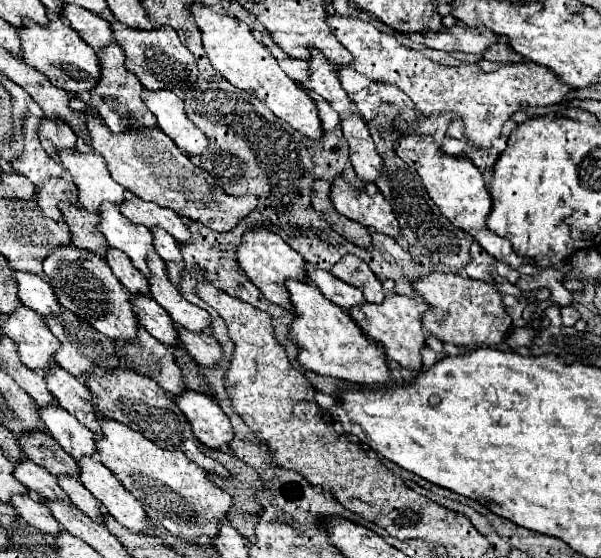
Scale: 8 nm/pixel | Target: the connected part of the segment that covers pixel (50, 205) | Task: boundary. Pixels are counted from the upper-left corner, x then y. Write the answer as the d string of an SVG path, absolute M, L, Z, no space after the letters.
M64 178L64 180L48 180L42 188L38 186L38 196L36 196L38 206L42 208L42 212L56 220L56 222L64 222L64 214L58 208L60 202L68 202L74 206L80 206L80 198L78 198L78 188L72 180Z

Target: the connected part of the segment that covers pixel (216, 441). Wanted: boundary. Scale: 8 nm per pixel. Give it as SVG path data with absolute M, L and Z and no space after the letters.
M186 390L182 396L176 398L176 404L182 408L182 412L192 424L194 436L204 446L212 450L230 452L230 442L234 438L230 418L210 396Z

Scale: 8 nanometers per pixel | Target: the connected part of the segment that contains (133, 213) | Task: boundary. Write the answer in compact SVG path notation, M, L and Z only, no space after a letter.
M134 194L126 196L126 204L120 204L120 212L134 224L142 224L146 228L164 228L180 244L192 240L188 224L176 212L152 202L144 202Z

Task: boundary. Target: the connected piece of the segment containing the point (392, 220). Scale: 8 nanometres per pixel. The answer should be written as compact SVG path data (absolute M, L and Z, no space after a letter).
M340 178L338 182L332 184L330 200L334 202L334 208L342 216L346 216L358 224L364 224L366 228L372 228L374 232L386 234L390 238L400 236L400 226L398 226L396 214L392 212L390 202L382 194L370 196L366 192L352 188L348 182L344 182Z

